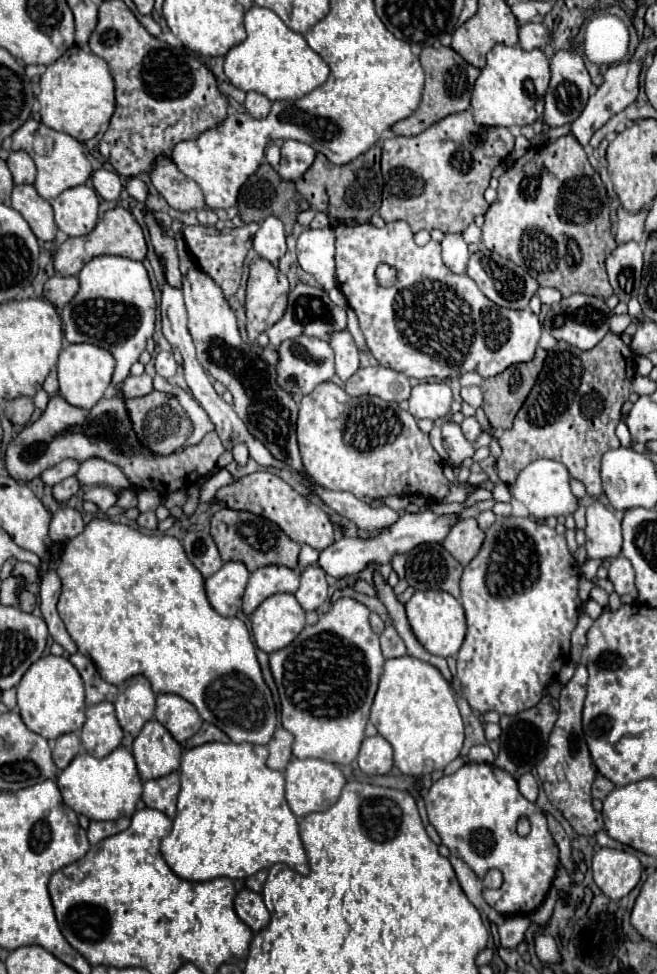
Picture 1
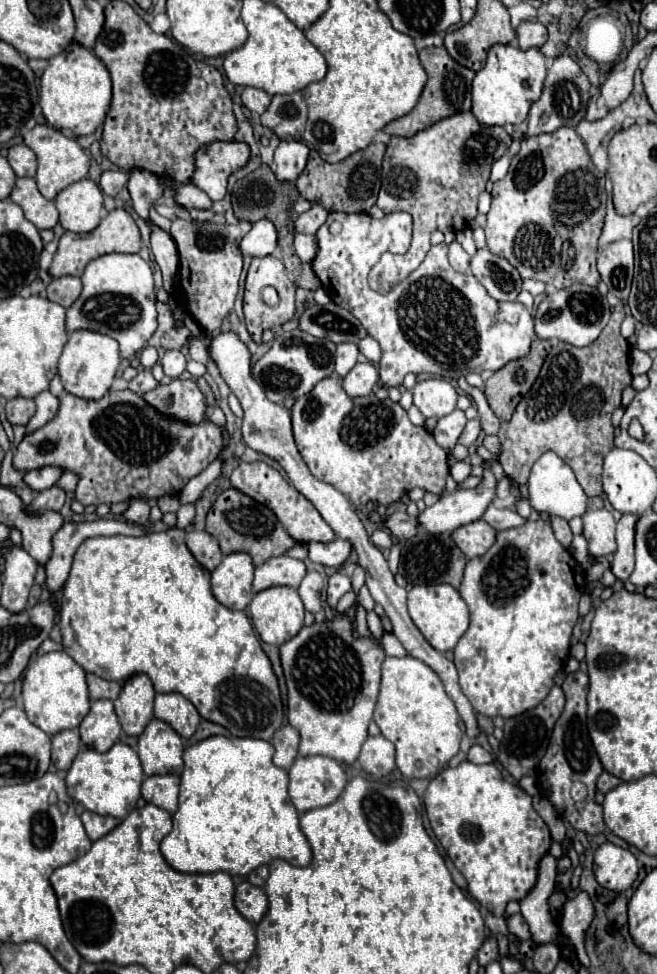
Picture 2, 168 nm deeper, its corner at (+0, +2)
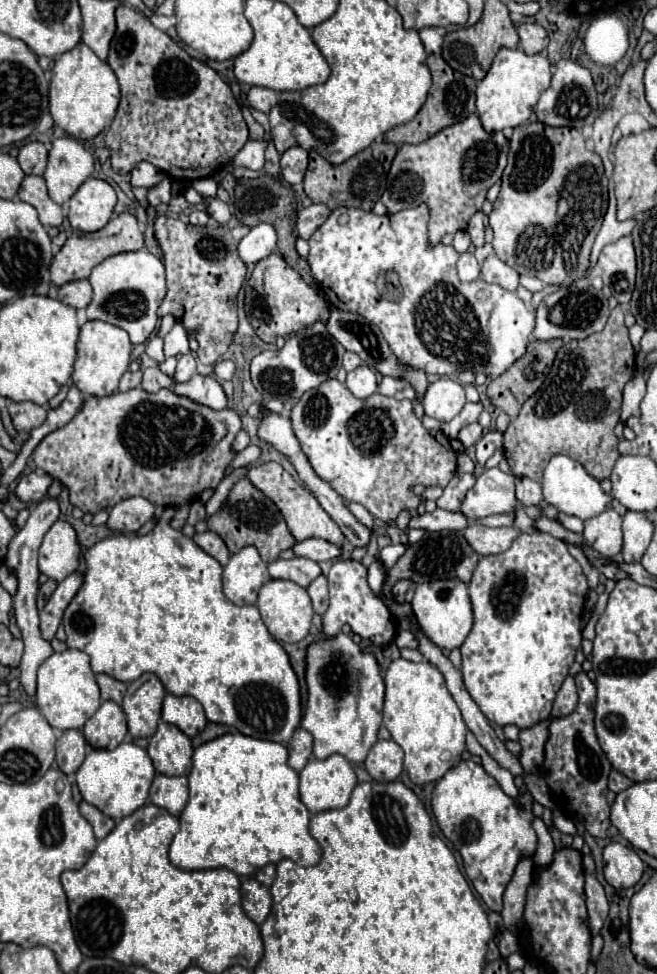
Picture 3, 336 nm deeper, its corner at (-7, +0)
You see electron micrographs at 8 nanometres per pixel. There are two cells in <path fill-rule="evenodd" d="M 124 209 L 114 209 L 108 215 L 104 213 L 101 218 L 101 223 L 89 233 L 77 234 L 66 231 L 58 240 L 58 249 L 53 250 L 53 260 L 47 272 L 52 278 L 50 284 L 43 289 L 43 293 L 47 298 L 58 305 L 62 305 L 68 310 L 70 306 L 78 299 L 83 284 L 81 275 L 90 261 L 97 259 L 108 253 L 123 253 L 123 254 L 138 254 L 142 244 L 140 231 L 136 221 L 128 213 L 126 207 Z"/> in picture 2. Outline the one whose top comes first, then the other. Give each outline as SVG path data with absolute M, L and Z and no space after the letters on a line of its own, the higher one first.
M126 207L124 209L114 209L108 215L104 213L101 223L89 233L77 234L66 231L58 240L58 249L53 250L53 260L47 272L51 278L62 276L81 276L86 265L90 261L97 259L108 253L138 254L142 244L140 231L136 221L128 213Z
M62 276L52 278L50 284L43 289L47 298L68 310L78 299L83 288L81 276Z

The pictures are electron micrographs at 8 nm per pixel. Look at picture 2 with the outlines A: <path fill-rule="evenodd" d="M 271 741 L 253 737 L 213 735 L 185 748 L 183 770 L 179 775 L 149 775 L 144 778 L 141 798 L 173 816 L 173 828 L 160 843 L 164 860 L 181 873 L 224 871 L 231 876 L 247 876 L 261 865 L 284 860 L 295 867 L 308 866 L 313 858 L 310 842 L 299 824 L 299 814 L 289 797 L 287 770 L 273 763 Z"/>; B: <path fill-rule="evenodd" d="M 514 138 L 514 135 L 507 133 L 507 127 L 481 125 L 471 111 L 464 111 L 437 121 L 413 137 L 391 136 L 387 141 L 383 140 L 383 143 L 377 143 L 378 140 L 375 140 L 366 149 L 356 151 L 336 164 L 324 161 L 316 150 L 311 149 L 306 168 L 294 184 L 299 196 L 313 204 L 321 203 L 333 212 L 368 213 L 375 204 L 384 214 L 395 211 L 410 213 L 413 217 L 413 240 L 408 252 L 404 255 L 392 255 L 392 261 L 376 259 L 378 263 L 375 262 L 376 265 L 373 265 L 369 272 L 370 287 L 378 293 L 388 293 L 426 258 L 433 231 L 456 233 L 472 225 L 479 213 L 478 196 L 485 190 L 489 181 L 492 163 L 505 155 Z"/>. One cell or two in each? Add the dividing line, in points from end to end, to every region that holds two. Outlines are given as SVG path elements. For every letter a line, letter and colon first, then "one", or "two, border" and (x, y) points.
A: two, border (180, 776), (177, 808), (172, 815)
B: two, border (386, 141), (380, 170), (380, 186), (375, 203)

